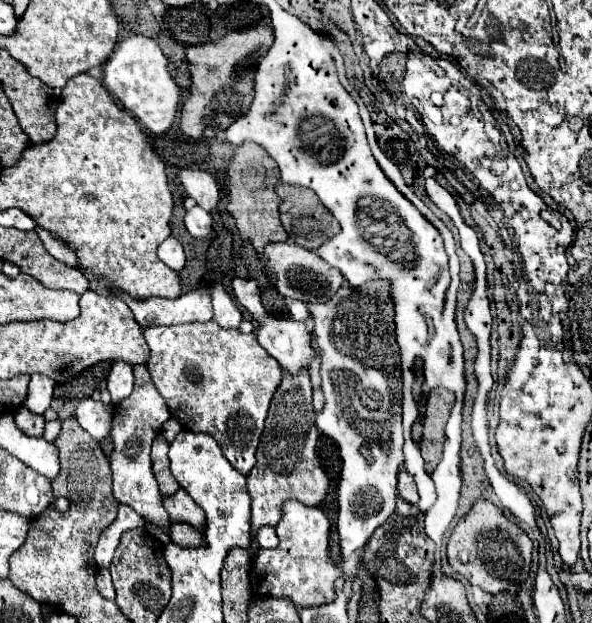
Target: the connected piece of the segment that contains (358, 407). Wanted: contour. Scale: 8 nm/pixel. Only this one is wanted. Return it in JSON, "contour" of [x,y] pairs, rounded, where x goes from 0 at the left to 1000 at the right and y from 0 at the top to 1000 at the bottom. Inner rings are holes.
{"contour":[[[623,451],[610,464],[593,464],[579,454],[552,486],[519,486],[522,509],[529,512],[529,557],[542,583],[542,624],[549,634],[549,653],[535,666],[535,685],[549,701],[569,711],[579,740],[569,778],[569,856],[579,897],[613,881],[630,852],[664,827],[671,759],[681,746],[677,576],[664,535],[664,486],[654,467],[654,451]]]}

